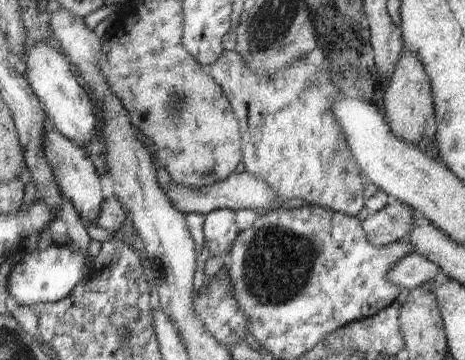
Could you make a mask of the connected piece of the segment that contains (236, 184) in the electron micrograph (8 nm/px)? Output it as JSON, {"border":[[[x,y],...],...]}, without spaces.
{"border":[[[233,172],[226,179],[213,184],[212,186],[202,187],[198,189],[190,188],[182,184],[170,182],[166,189],[163,189],[168,197],[168,201],[186,214],[188,212],[208,213],[212,210],[218,209],[234,209],[238,210],[268,210],[282,204],[276,199],[276,193],[268,187],[268,183],[264,183],[262,179],[250,175],[250,173],[235,173]]]}

